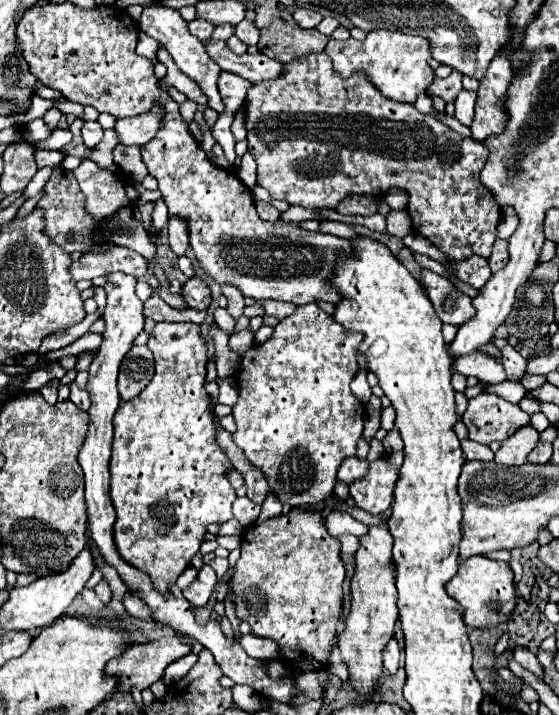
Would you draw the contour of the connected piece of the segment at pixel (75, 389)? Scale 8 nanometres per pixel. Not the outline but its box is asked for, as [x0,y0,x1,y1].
[69,382,91,410]

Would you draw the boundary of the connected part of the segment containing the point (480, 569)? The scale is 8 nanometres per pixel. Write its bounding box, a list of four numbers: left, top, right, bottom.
[447,556,517,630]

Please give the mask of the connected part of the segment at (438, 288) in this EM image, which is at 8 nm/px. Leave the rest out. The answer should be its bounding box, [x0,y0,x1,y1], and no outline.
[423,270,475,326]

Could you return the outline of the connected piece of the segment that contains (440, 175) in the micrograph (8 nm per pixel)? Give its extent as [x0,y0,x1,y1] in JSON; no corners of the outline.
[245,52,501,262]

